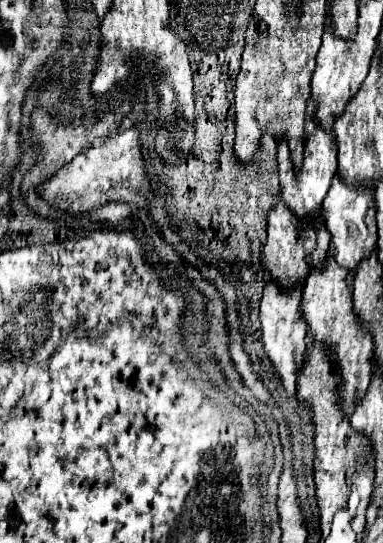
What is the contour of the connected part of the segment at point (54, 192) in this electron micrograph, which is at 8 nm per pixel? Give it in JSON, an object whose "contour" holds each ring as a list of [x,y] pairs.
{"contour":[[[136,128],[122,130],[100,146],[92,146],[78,154],[58,174],[40,186],[40,196],[54,208],[62,208],[70,214],[90,212],[106,202],[128,202],[146,206],[152,184],[146,176],[146,162],[140,146],[140,132]]]}

